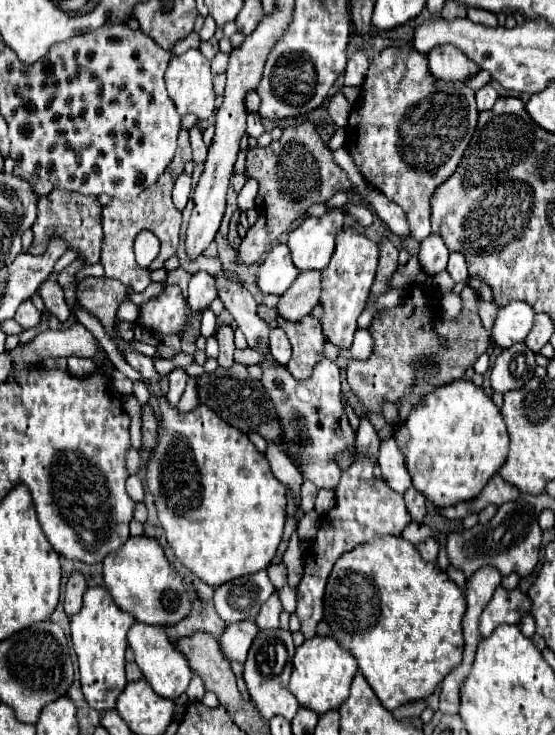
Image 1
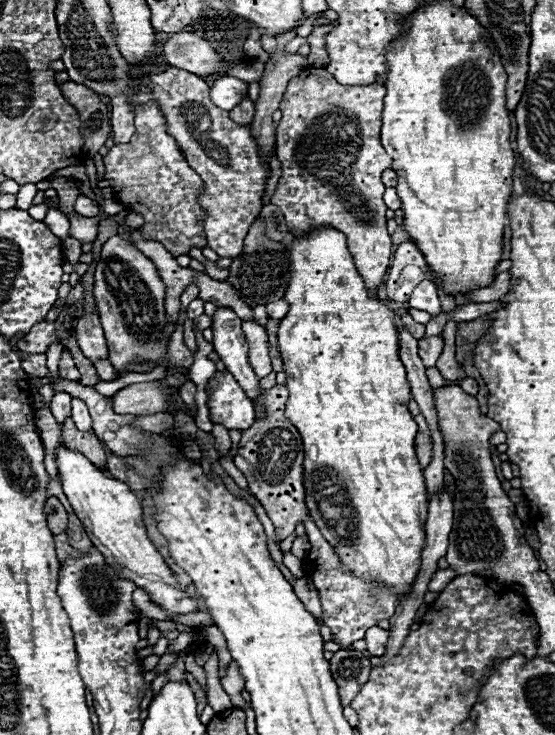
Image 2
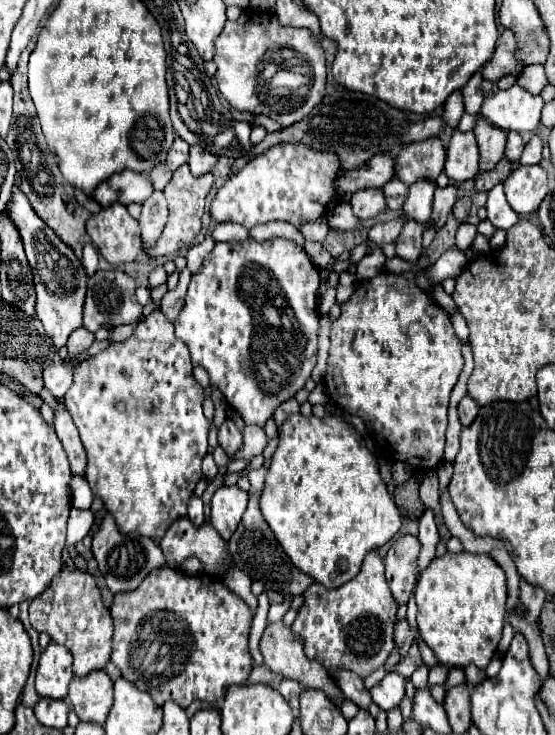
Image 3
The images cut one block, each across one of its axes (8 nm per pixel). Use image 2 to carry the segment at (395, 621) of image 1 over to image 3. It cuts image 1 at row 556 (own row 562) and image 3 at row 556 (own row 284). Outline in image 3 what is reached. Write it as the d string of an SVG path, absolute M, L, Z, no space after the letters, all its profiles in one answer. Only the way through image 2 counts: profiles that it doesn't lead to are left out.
M292 414L288 416L288 420L282 424L280 428L280 444L272 456L272 464L268 468L268 476L266 476L266 486L264 486L264 492L262 492L262 498L260 498L260 508L262 508L262 514L268 522L268 526L272 528L276 540L280 542L280 546L284 548L284 552L288 554L288 558L292 560L292 564L296 564L298 570L306 572L308 576L312 576L316 582L324 584L326 588L340 588L342 584L346 584L348 580L352 580L358 572L360 572L360 566L362 566L362 560L368 552L372 550L378 550L380 546L384 546L398 530L400 530L400 512L394 504L394 500L390 498L388 490L386 490L386 484L384 480L380 478L380 470L378 470L378 464L374 460L374 456L366 450L366 446L360 442L360 435L356 430L344 422L337 416L326 416L322 420L320 418L304 418L302 414Z

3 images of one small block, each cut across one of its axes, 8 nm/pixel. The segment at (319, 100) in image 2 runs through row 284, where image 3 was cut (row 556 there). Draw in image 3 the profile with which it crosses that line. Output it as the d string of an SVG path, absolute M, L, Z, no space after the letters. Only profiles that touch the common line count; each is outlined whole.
M370 552L364 558L360 574L354 580L346 582L342 588L328 590L318 582L312 584L308 592L304 594L304 604L292 628L296 634L304 638L304 652L310 660L324 664L328 672L330 668L338 668L338 664L342 664L344 668L356 672L360 678L366 678L370 672L378 670L386 662L388 654L394 648L392 632L394 632L394 622L396 622L396 610L398 610L398 604L394 604L394 598L390 596L390 588L384 578L384 562L378 556L378 552Z

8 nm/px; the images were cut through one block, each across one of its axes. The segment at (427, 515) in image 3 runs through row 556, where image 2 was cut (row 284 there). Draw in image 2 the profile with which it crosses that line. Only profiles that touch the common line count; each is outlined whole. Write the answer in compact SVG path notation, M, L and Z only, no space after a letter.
M422 280L410 298L410 308L418 308L424 312L430 312L432 316L440 314L440 300L436 294L436 284L432 280Z

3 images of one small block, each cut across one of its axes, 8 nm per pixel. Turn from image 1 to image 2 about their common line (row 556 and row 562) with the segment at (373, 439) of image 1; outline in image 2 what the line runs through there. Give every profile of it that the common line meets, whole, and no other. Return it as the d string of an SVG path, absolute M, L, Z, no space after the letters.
M312 520L304 522L308 540L312 548L306 554L306 568L308 576L312 578L314 588L320 594L320 604L322 604L322 620L324 624L332 630L334 640L342 646L348 648L356 640L364 638L364 632L372 626L378 624L378 620L388 620L394 614L394 608L398 606L398 596L390 592L384 584L374 584L374 582L364 582L358 580L358 576L352 576L352 572L346 572L342 564L338 564L338 556L330 544L322 538L318 528L314 526Z

